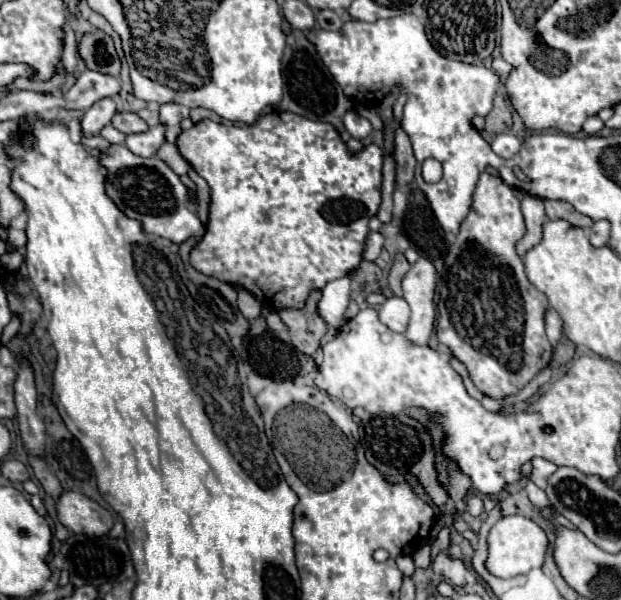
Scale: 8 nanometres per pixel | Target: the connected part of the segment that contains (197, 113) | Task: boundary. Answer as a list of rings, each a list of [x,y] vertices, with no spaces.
[[[193,108],[193,110],[191,110],[191,120],[193,120],[193,122],[201,122],[201,120],[205,120],[205,118],[213,120],[213,122],[223,122],[223,124],[225,124],[225,120],[223,120],[221,116],[217,116],[215,112],[211,112],[211,110],[205,110],[205,108]]]

